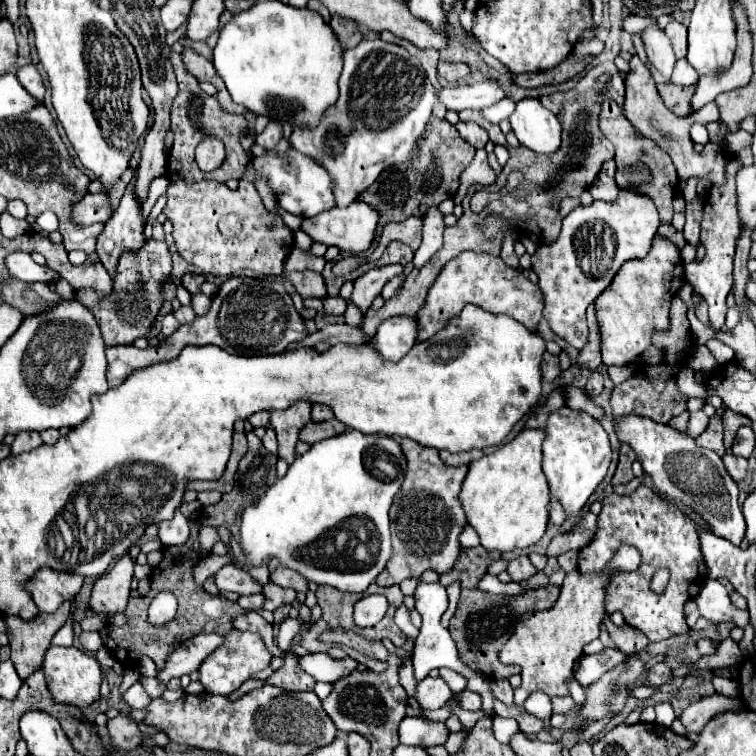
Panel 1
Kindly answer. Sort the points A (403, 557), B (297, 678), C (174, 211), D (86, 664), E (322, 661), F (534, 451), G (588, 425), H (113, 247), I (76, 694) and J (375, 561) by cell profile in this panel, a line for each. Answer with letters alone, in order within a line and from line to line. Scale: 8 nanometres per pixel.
A
B
C
D I
E
F
G
H
J

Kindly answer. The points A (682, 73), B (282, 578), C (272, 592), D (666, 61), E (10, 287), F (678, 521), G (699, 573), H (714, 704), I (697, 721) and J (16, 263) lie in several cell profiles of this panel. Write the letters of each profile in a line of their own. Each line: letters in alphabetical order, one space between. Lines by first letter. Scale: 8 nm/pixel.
A
B
C
D
E
F G
H I
J

